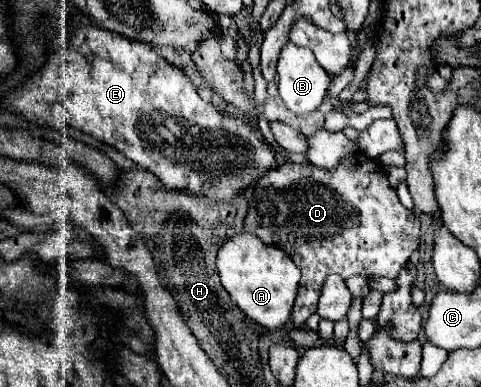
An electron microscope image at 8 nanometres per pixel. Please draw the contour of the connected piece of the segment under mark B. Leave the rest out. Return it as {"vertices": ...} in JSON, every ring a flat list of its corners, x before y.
{"vertices":[[288,43,278,59,278,93,286,107,296,115,308,115,316,111,326,97,326,89,330,85,330,75,316,63,316,57,310,49,298,47,294,43]]}

